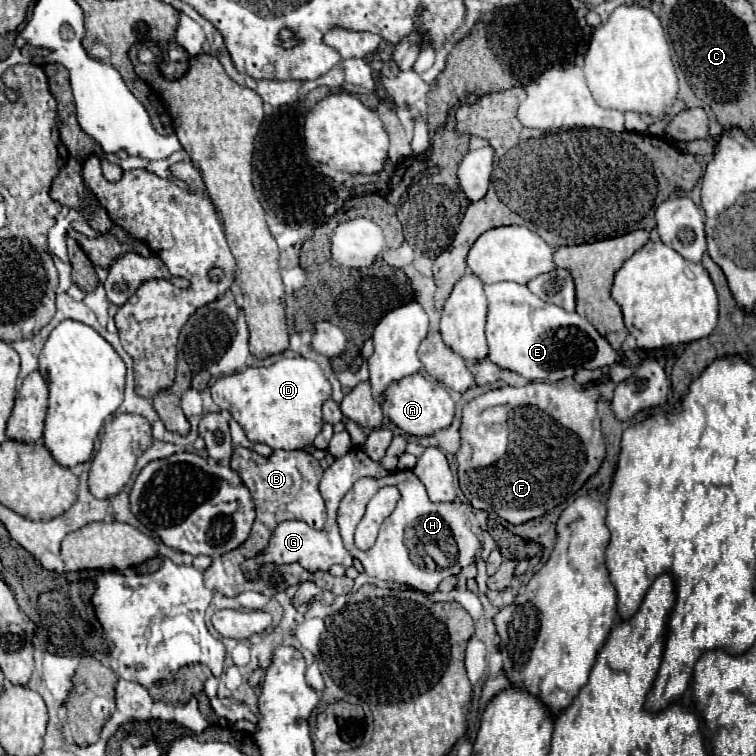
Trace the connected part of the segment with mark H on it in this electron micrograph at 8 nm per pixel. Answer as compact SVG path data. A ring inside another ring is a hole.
M395 471L381 479L359 479L341 501L337 523L345 549L363 563L369 577L401 583L423 593L433 593L443 579L457 575L463 567L475 563L481 551L481 543L471 531L471 507L461 501L433 503L427 495L425 485L413 471ZM385 485L395 485L399 489L399 503L395 511L383 521L375 545L369 551L359 551L353 545L353 531L361 521L373 493Z

